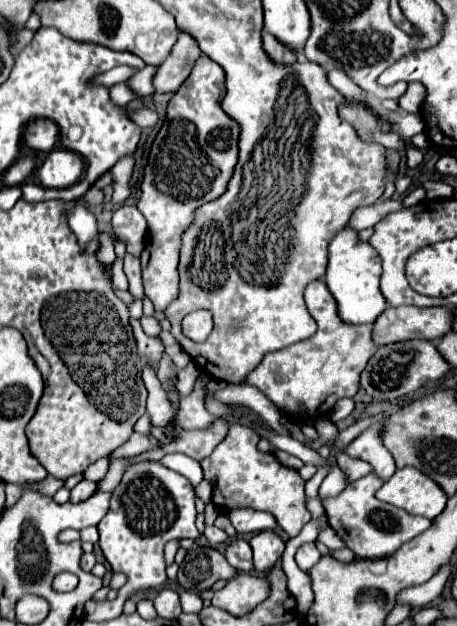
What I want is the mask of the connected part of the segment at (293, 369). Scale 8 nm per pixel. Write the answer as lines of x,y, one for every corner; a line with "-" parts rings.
323,281
307,285
305,303
317,321
317,333
307,341
269,353
245,381
261,389
293,421
311,421
327,415
337,399
353,397
359,389
361,371
379,349
373,341
373,325
343,325
343,321
335,317
335,301
331,301
331,293
327,293

